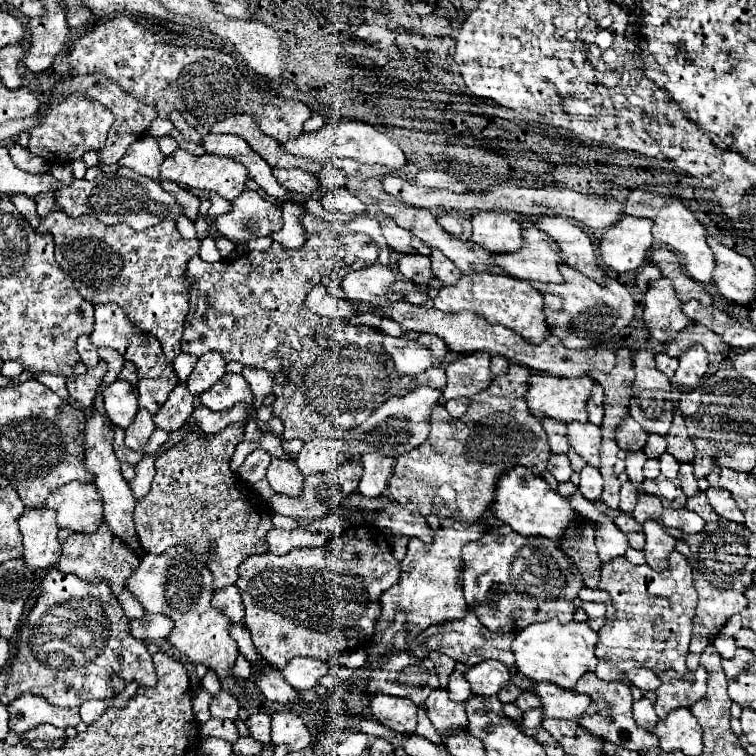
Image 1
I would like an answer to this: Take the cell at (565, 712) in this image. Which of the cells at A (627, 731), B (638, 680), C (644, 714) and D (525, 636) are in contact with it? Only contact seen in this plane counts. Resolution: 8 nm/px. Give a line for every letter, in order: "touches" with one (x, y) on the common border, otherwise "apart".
A: touches (587, 705)
B: apart
C: apart
D: touches (554, 684)

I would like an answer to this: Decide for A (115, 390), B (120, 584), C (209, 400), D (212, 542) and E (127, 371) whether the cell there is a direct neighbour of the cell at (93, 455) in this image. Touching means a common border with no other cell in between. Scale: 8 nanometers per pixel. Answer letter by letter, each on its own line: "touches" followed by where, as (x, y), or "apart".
A: touches (108, 417)
B: touches (119, 538)
C: apart
D: touches (134, 526)
E: apart

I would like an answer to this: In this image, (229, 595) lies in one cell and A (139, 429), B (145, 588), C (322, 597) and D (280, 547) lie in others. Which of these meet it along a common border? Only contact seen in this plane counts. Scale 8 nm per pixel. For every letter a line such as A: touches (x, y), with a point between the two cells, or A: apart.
A: apart
B: touches (219, 609)
C: touches (241, 600)
D: apart

